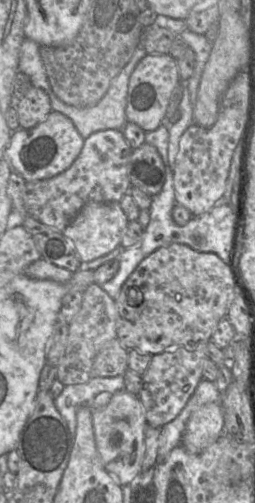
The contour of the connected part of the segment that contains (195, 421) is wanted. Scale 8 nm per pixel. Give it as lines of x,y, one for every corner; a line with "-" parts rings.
220,403
205,404
188,419
181,445
190,453
200,453
223,434
224,425

